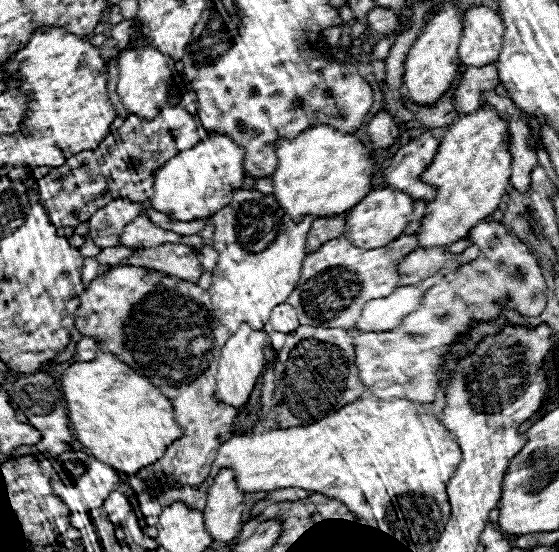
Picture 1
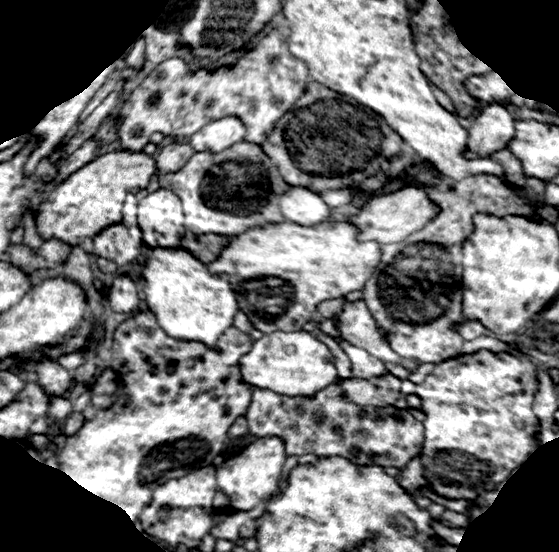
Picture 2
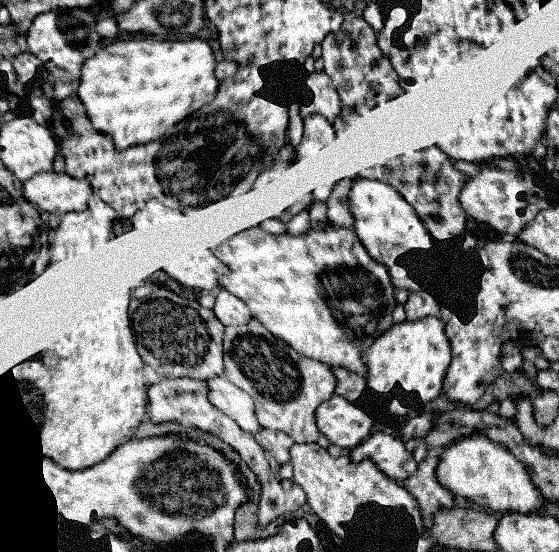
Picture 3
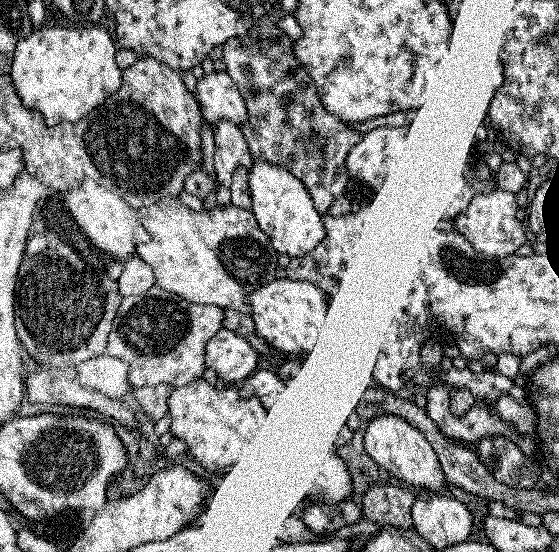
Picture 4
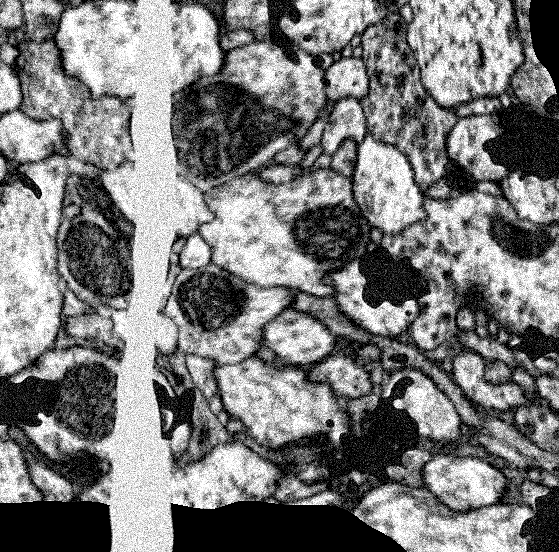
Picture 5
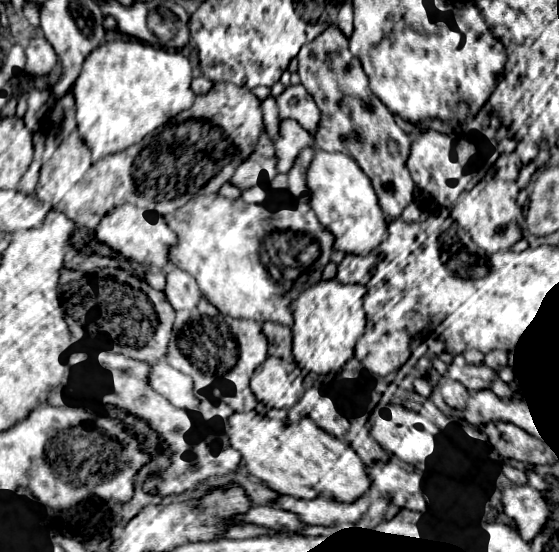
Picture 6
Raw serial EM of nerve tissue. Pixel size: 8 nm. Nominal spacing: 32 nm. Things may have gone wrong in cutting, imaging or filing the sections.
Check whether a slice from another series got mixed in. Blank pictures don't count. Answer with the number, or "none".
none

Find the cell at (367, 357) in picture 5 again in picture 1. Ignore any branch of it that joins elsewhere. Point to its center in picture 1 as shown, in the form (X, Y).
(384, 132)

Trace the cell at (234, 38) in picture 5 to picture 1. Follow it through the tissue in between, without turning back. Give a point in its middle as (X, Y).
(87, 348)

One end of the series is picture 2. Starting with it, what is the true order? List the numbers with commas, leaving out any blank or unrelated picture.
2, 1, 6, 3, 4, 5

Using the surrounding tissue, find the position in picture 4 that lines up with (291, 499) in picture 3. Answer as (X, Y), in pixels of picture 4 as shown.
(167, 452)

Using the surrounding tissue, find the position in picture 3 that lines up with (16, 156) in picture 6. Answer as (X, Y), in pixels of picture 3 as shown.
(37, 146)

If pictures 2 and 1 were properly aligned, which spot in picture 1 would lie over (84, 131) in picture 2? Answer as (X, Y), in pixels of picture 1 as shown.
(545, 201)

